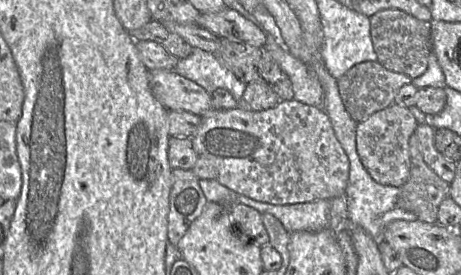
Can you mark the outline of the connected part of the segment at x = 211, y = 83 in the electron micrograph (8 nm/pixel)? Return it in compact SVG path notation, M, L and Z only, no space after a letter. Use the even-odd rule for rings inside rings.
M193 48L192 53L186 58L178 59L173 70L203 87L210 95L219 88L227 90L238 103L247 85L214 54L198 48Z

